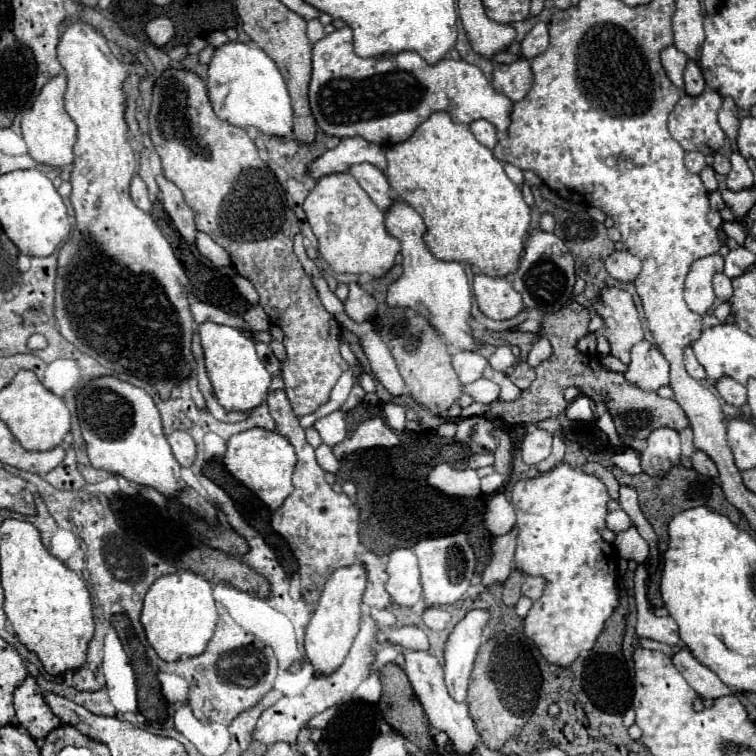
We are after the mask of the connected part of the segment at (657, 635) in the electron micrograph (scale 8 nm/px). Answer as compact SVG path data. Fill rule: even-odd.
M638 565L634 571L634 594L637 607L636 634L640 638L650 638L656 642L676 646L676 644L680 644L678 626L676 626L674 618L670 618L670 616L662 616L662 618L654 616L647 598L647 579L646 566Z

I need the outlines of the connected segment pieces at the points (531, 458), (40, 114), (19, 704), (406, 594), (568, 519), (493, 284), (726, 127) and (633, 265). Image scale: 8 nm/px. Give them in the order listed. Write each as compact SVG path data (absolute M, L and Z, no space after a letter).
M532 430L526 434L526 438L520 444L520 454L526 464L538 464L544 458L548 458L552 446L552 434L546 430Z
M54 76L50 78L44 88L40 90L38 98L34 100L32 108L22 116L22 136L24 142L28 146L28 154L40 162L40 164L48 164L48 166L68 166L72 164L72 146L76 142L76 124L72 122L72 118L66 114L64 110L64 96L66 90L66 78L64 76Z
M28 676L14 690L14 710L18 724L26 728L34 740L44 740L52 730L62 726L62 722L52 714L52 710L44 702L44 696L32 676Z
M414 546L393 550L386 562L386 570L388 570L388 582L384 588L388 590L392 602L408 608L416 606L422 600L422 586Z
M566 462L512 486L512 508L518 516L514 568L546 580L544 594L524 618L524 634L550 664L562 668L568 668L582 650L592 650L604 622L618 607L618 556L600 534L606 528L608 498L606 486L596 476Z
M476 274L472 290L478 308L482 310L484 316L492 320L514 318L524 308L522 296L512 288L512 284L506 278L494 280L484 274Z
M724 98L722 110L718 112L718 124L720 124L720 128L724 130L724 134L730 138L732 151L738 151L736 137L740 118L738 118L738 108L736 108L736 104L734 104L732 98Z
M628 250L612 252L606 258L606 270L608 270L608 274L612 278L616 278L616 280L622 280L622 282L634 282L636 276L640 274L640 268L642 268L640 258L636 258Z

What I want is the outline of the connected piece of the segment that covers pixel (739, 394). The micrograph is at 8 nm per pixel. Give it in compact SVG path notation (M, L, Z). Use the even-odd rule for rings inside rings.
M722 378L716 382L716 390L730 406L736 406L736 408L746 406L746 388L740 382L732 378Z

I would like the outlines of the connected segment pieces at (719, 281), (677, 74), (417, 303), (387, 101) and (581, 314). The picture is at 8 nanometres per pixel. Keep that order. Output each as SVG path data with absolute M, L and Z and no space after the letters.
M716 272L712 284L714 284L714 292L716 292L716 296L720 300L726 302L732 296L732 282L730 282L730 278L724 272Z
M668 46L668 48L664 48L664 50L662 50L660 58L662 58L662 66L664 66L664 70L666 70L668 78L672 80L672 84L674 84L674 86L678 86L678 88L684 88L682 72L684 72L684 68L686 68L688 56L686 56L684 52L680 52L678 48Z
M394 198L392 206L384 212L384 224L390 236L400 240L402 246L402 276L388 288L386 302L390 306L400 308L412 308L432 326L438 330L440 338L444 338L446 344L450 344L456 350L474 350L476 340L472 338L472 328L468 326L470 320L470 306L472 306L472 292L468 286L468 278L464 268L458 262L444 262L436 260L430 250L426 248L422 236L426 232L426 226L420 218L420 214L410 208L406 202L400 202Z
M348 26L314 44L308 96L316 124L324 134L338 138L362 136L384 146L408 140L412 130L434 112L448 112L452 122L460 124L488 120L504 132L510 124L512 108L504 94L492 90L482 70L464 60L444 58L432 66L416 52L360 58L354 54L352 30Z
M570 302L556 314L546 314L542 318L542 334L548 336L552 344L552 356L544 360L540 366L536 366L536 378L534 378L536 386L526 388L514 402L502 402L502 400L492 402L490 410L484 416L490 420L502 420L506 424L538 424L546 418L564 412L566 408L564 390L568 386L574 386L584 396L592 398L596 404L604 404L608 408L616 424L616 432L624 442L632 442L636 438L648 438L650 432L660 426L670 426L674 430L686 428L688 418L676 400L660 398L656 392L638 390L636 386L630 386L622 374L606 370L600 364L600 360L576 350L576 342L584 334L588 334L588 322L590 314L576 302Z

